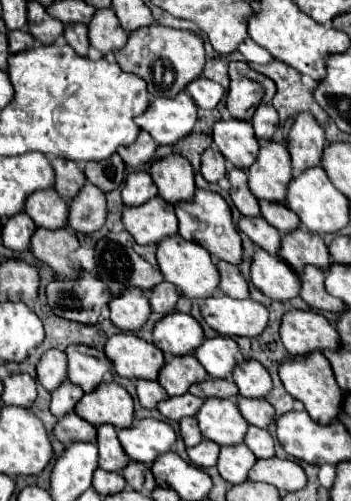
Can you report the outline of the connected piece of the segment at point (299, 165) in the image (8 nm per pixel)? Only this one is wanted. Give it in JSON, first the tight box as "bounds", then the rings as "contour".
{"bounds":[288,113,326,175],"contour":[[[300,113],[288,137],[294,173],[298,175],[310,167],[318,167],[322,163],[324,147],[326,147],[324,129],[316,123],[316,119],[310,113]]]}

